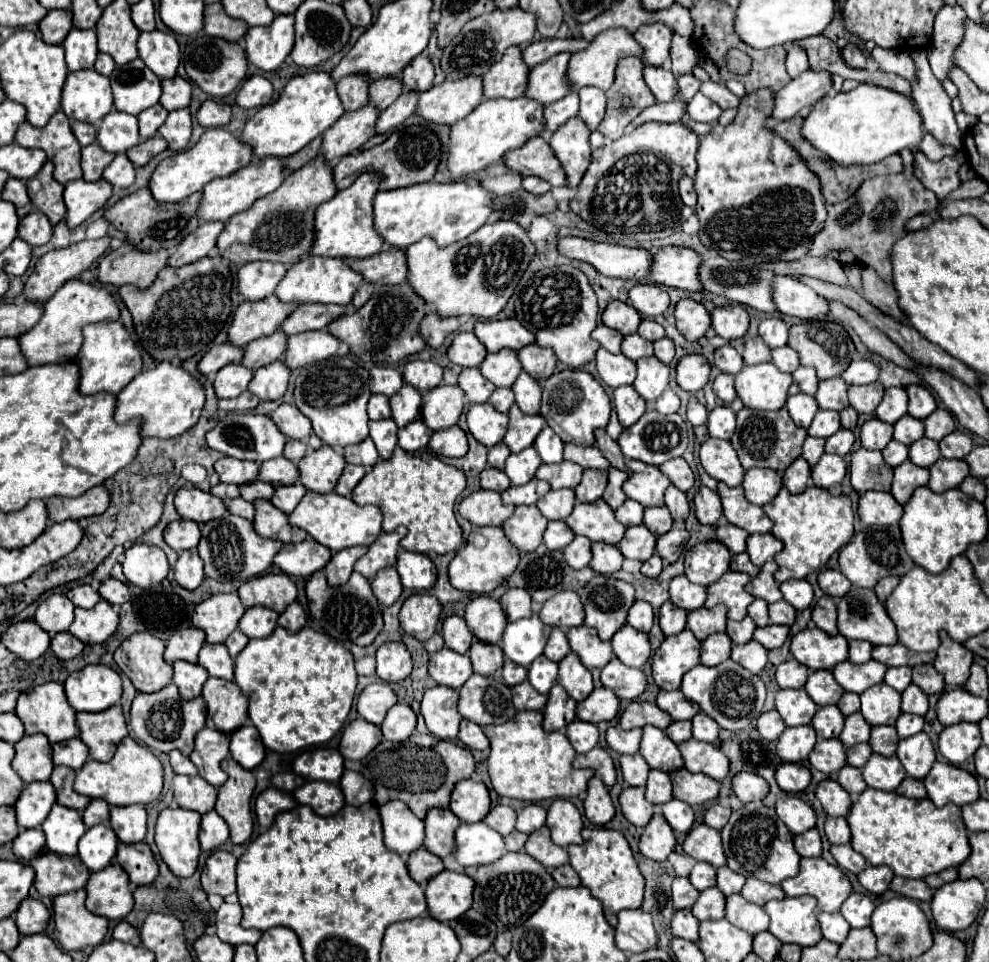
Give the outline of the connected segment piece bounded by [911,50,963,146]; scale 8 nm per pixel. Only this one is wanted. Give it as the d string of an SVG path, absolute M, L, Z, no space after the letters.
M913 50L911 58L917 66L917 82L913 84L913 100L923 116L923 128L943 146L963 144L963 132L957 128L955 114L951 110L951 98L943 90L941 82L933 76L927 52Z

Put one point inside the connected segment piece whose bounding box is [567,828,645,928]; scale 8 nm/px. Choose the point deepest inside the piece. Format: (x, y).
(604, 862)

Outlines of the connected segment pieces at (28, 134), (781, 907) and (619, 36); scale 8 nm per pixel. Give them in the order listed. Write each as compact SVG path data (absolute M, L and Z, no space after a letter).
M59 110L45 128L35 128L23 122L15 134L15 142L23 148L41 148L55 164L53 178L59 184L79 180L81 172L81 146L75 140L67 116Z
M813 896L771 900L763 908L771 918L769 932L781 940L799 946L815 946L823 936L815 914Z
M615 28L615 30L605 30L603 34L599 34L589 48L575 52L569 60L569 68L567 68L567 78L571 82L573 90L579 90L583 86L597 86L601 90L609 90L613 76L615 76L615 68L619 58L625 56L639 56L643 54L643 50L639 50L639 42L635 42L633 34L627 34L627 30L623 28Z

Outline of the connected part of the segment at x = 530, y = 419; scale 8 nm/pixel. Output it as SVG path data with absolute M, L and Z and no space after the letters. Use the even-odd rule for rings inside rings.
M517 404L511 406L507 416L509 416L509 430L507 430L503 442L509 446L511 452L521 452L523 448L529 448L533 444L533 440L537 438L537 434L541 432L541 428L545 426L543 416L523 414Z

